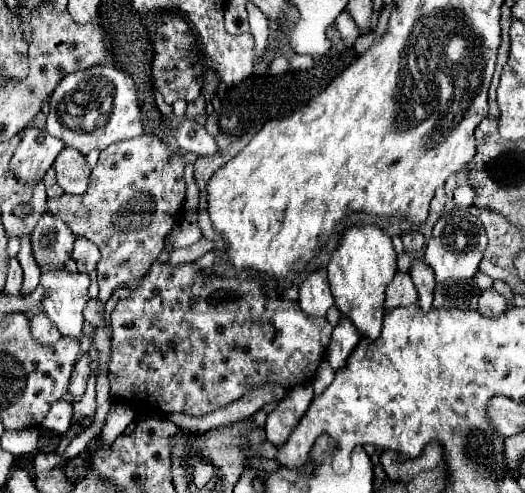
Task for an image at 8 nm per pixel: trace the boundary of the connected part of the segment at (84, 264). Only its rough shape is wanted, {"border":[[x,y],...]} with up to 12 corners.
{"border":[[75,240],[73,260],[77,272],[91,274],[99,262],[99,248]]}

